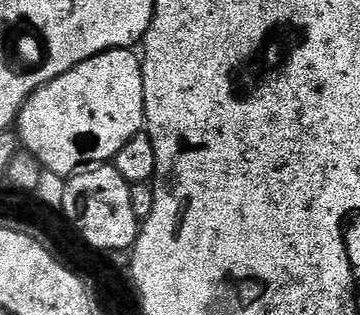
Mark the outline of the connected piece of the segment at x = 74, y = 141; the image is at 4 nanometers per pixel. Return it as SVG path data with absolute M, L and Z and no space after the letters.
M133 48L109 49L96 55L72 71L64 71L56 79L42 85L22 104L16 122L16 134L21 148L31 153L47 174L55 173L61 179L69 178L83 167L113 162L114 156L132 139L132 135L143 132L146 124L144 107L144 75L139 54Z

